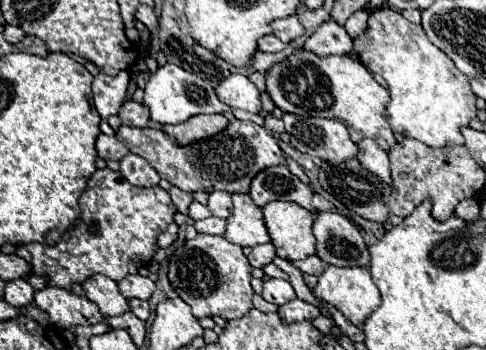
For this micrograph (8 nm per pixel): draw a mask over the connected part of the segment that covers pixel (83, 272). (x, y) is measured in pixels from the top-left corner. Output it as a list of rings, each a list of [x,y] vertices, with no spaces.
[[[103,168],[97,170],[87,182],[87,194],[97,196],[97,210],[91,212],[87,202],[81,208],[81,216],[61,236],[55,246],[23,244],[17,248],[17,256],[31,264],[33,276],[45,276],[49,286],[71,290],[73,284],[83,284],[93,274],[109,276],[119,282],[129,274],[137,274],[141,266],[147,266],[157,252],[157,236],[173,222],[177,208],[169,198],[169,192],[161,186],[137,188],[129,184],[121,172]]]

